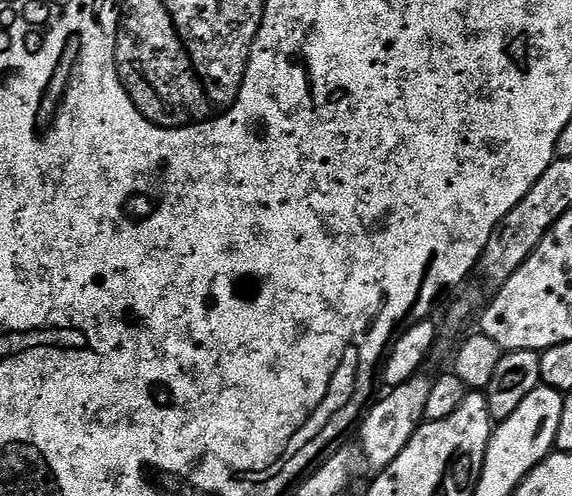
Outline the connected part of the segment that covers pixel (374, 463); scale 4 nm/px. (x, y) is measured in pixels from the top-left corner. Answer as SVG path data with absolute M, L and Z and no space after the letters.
M423 376L410 377L405 383L394 386L388 392L391 393L388 397L381 398L382 396L380 396L367 410L363 424L359 426L357 441L363 444L361 457L371 471L389 467L389 463L393 463L393 459L397 459L397 455L401 455L401 451L405 451L409 439L413 439L419 426L424 424L425 402L429 400L432 378Z

